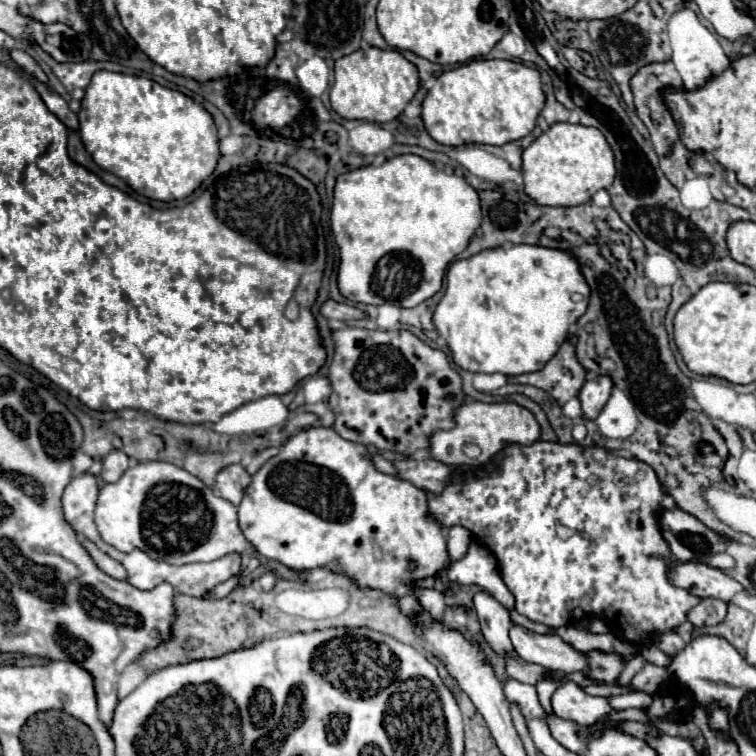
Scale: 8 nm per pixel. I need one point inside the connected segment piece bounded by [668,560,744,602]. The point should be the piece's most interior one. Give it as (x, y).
(702, 581)

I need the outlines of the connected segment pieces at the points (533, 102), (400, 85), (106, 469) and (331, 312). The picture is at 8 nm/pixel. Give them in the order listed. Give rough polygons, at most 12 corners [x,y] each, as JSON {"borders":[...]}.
{"borders":[[[472,60],[422,102],[446,146],[502,146],[534,130],[540,72]],[[396,50],[334,64],[330,102],[346,120],[390,122],[418,90]],[[112,450],[102,460],[102,480],[112,484],[130,468],[130,458]],[[326,300],[320,314],[328,320],[364,318],[366,314],[348,304]]]}

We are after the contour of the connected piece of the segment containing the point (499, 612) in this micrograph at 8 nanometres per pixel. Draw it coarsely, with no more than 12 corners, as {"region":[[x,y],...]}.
{"region":[[488,592],[474,596],[474,612],[496,654],[514,654],[508,610]]}

